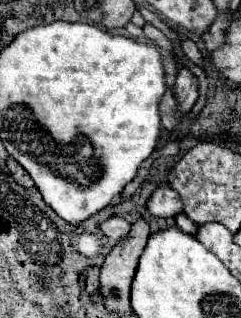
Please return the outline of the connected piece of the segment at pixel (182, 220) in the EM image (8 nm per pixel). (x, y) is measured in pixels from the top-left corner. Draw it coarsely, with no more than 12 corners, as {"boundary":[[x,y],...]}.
{"boundary":[[184,213],[175,223],[184,233],[196,235],[196,226]]}

